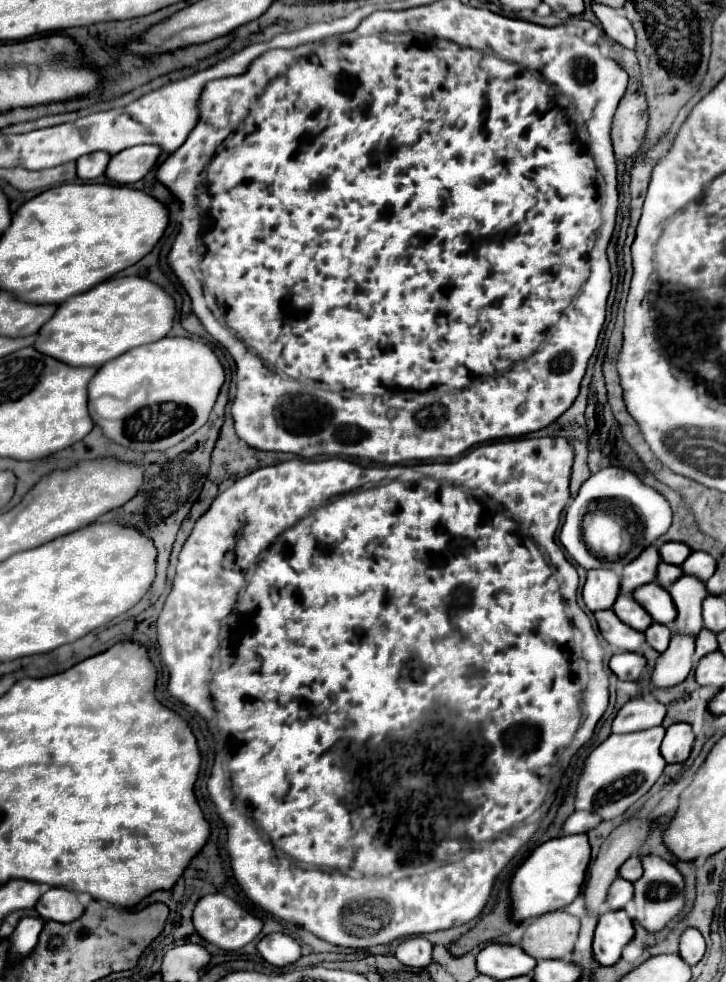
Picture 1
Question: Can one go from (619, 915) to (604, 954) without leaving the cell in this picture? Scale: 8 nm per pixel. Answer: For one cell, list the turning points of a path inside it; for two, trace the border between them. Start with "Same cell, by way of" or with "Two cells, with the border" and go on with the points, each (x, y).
Same cell, by way of (625, 927), (606, 957)

